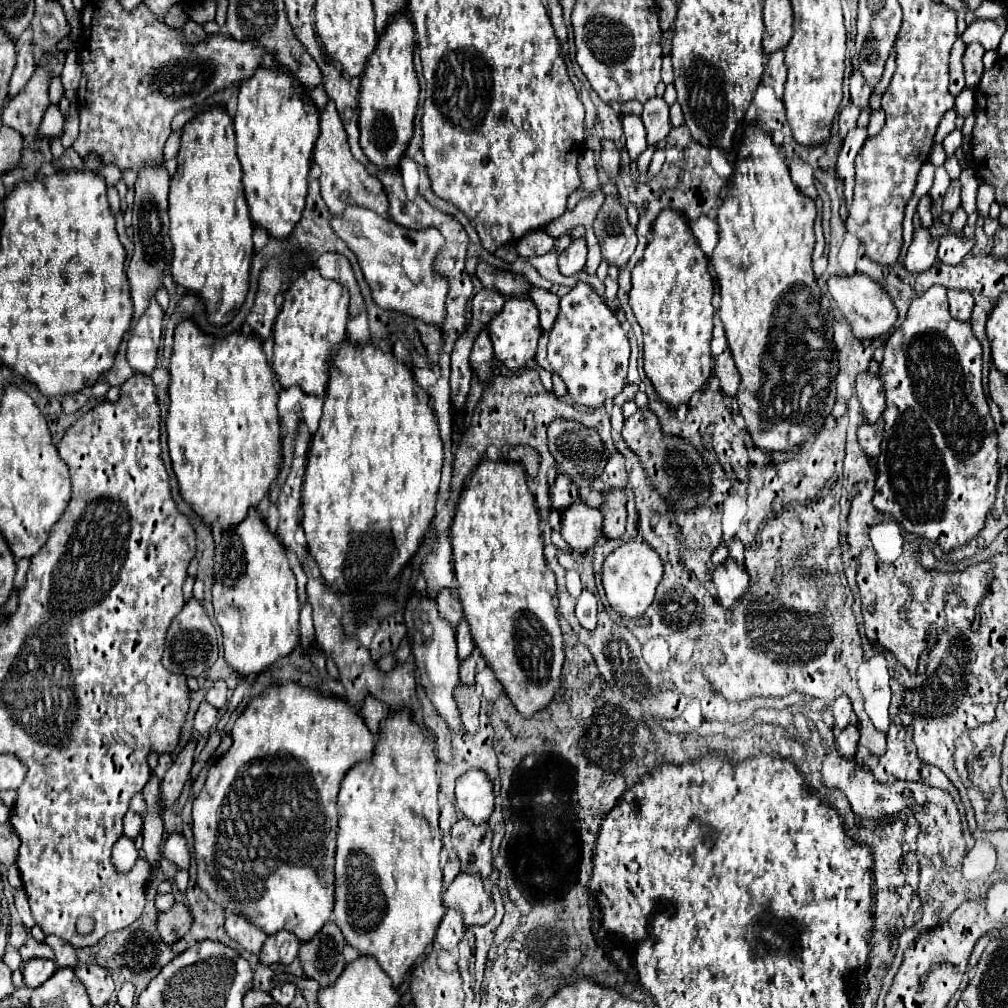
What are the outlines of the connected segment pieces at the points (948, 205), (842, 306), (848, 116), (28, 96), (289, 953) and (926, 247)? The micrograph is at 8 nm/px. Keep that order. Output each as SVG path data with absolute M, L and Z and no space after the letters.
M955 181L955 183L951 183L951 187L947 189L947 193L945 193L945 197L943 197L943 213L955 213L955 209L961 205L961 201L959 201L959 181Z
M855 273L851 277L831 277L827 285L829 285L829 293L833 295L833 299L837 303L837 309L851 323L853 335L859 341L879 339L881 335L885 335L895 325L895 321L897 321L895 305L891 303L891 299L885 293L885 289L881 285L873 283L867 275Z
M849 103L849 105L839 113L839 137L841 137L841 139L847 135L847 131L849 131L851 127L855 127L857 117L859 117L859 109L857 109L853 103Z
M37 69L27 81L27 87L23 87L23 91L19 91L19 95L3 107L1 123L17 129L25 139L33 139L49 105L49 79L49 71Z
M279 931L267 937L259 959L263 965L291 963L293 959L297 959L297 953L299 953L299 939L287 931Z
M921 229L913 235L913 243L905 257L907 273L923 273L929 271L937 263L937 239L931 237L929 229Z

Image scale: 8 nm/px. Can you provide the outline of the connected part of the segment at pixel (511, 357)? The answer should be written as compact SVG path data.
M507 297L503 309L491 319L489 323L489 337L493 341L493 351L499 363L503 363L507 369L519 369L527 365L537 351L539 335L543 333L539 325L539 311L531 299L517 299Z

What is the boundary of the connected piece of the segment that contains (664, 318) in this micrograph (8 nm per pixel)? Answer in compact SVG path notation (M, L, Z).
M663 209L653 225L651 241L643 253L643 259L633 267L633 287L629 293L629 303L639 325L643 327L645 373L651 379L657 395L671 407L689 403L691 395L705 385L711 373L709 343L711 343L715 309L711 305L713 277L707 267L709 267L709 259L697 245L683 213L675 209Z

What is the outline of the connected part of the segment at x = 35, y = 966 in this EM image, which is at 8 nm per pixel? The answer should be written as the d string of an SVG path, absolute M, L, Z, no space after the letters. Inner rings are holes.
M29 959L23 963L23 981L27 987L39 987L43 985L53 973L55 973L55 963L51 959Z

